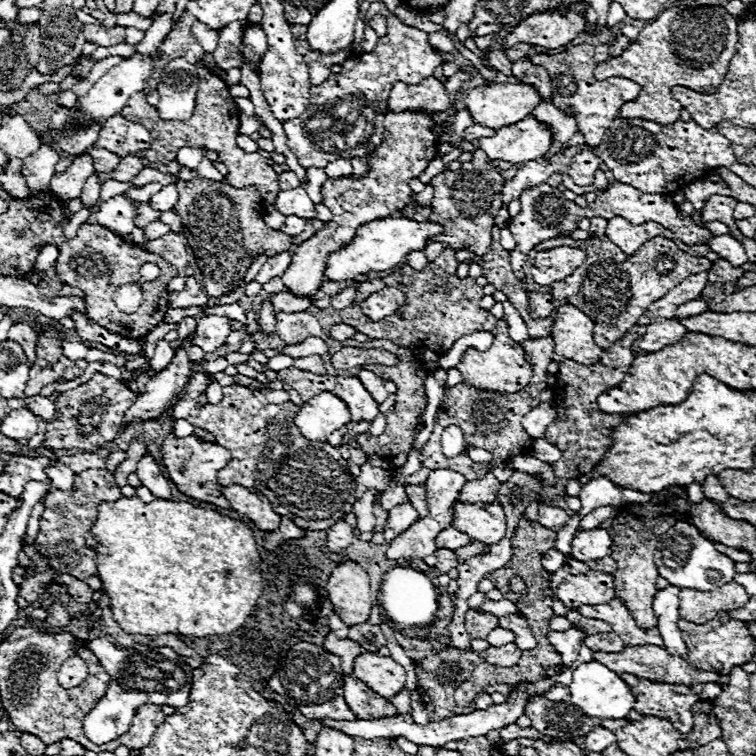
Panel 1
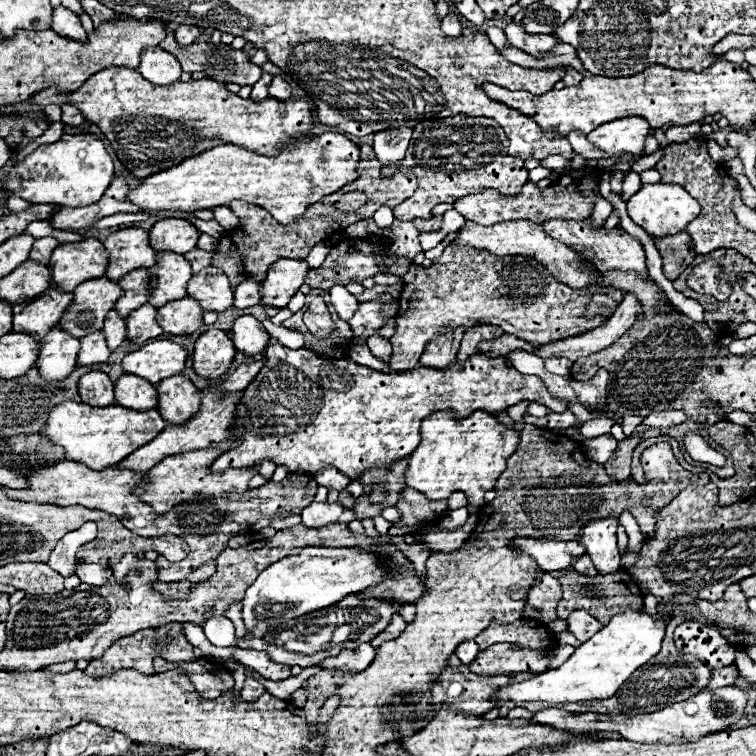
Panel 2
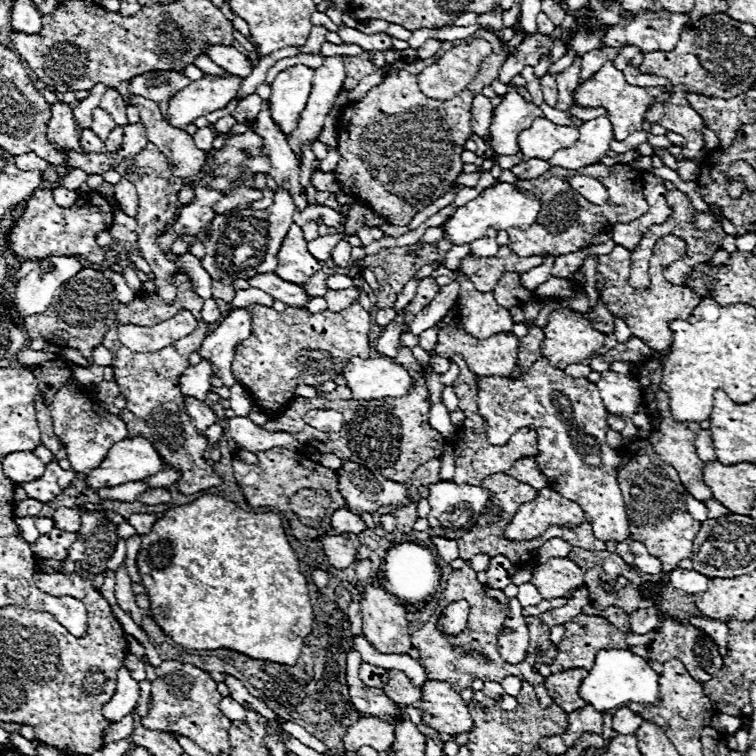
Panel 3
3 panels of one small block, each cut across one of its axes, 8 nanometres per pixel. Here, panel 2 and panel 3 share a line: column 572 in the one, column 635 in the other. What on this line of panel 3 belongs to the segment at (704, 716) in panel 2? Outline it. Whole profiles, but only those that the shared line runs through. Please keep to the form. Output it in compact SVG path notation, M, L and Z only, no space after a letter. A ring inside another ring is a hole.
M618 708L614 712L614 726L612 728L618 734L634 734L638 730L638 726L642 724L642 720L644 718L640 714L636 714L636 712L628 710L628 708Z

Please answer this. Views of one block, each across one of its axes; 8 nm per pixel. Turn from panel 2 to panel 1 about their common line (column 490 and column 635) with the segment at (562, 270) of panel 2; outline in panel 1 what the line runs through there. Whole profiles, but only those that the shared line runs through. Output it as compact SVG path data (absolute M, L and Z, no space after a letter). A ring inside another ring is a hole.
M622 216L608 220L606 236L610 238L610 242L614 242L626 254L636 254L638 248L644 242L648 242L650 238L656 238L656 236L666 236L666 238L674 240L676 244L680 242L668 228L664 228L658 222L644 222L640 226L634 226L626 218L622 218Z

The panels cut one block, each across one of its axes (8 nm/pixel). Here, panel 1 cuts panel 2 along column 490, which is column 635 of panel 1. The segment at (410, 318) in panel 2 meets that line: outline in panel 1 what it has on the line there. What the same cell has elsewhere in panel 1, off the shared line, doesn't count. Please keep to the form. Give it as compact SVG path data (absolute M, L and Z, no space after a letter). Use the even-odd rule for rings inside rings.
M606 236L584 240L582 250L588 258L570 276L566 276L566 280L560 280L552 286L552 298L556 298L556 306L574 304L584 310L584 314L590 314L590 318L594 320L594 342L598 342L598 346L602 346L604 350L620 340L632 326L636 326L638 318L654 300L662 298L662 294L668 294L668 290L672 290L690 274L702 272L712 266L708 258L690 256L664 236L644 242L642 250L632 256L618 250L618 246L612 244ZM660 256L670 256L674 260L674 270L670 270L668 276L660 276L656 272L654 264Z

